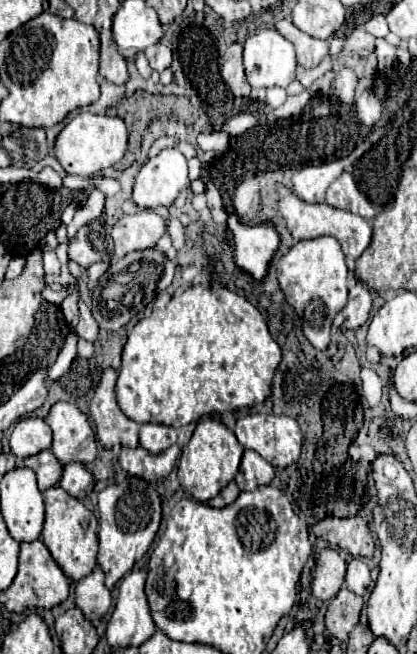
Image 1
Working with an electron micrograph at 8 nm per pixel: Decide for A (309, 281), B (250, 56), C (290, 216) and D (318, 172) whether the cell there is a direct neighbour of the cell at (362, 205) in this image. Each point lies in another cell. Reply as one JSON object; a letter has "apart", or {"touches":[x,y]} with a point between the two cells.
{"A":"apart","B":"apart","C":{"touches":[346,209]},"D":{"touches":[329,186]}}

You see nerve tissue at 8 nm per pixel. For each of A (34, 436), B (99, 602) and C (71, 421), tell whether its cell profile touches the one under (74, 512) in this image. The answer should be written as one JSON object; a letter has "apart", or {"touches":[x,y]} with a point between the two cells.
{"A":"apart","B":{"touches":[87,574]},"C":"apart"}

